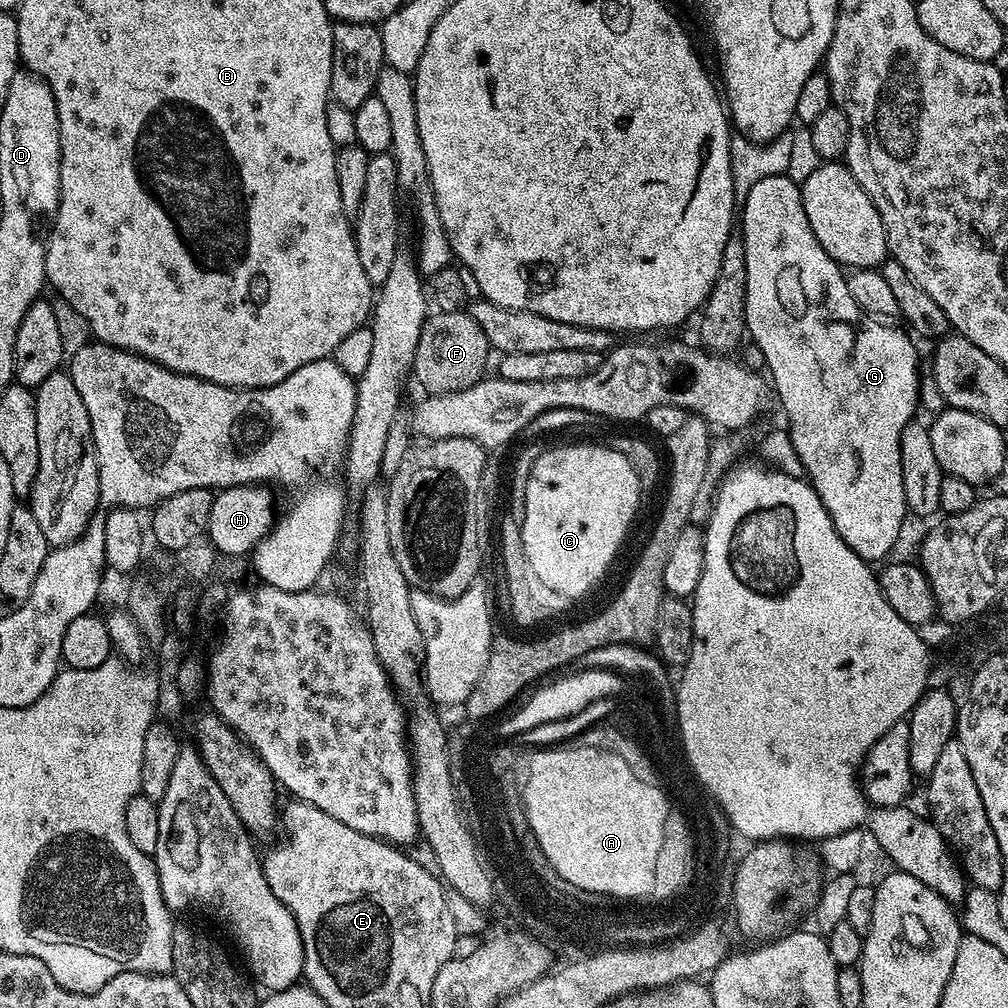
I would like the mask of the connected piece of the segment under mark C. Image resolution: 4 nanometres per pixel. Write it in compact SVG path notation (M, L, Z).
M607 443L600 444L560 444L557 448L552 446L545 447L544 453L533 464L533 468L529 472L529 481L526 482L525 494L525 514L521 524L521 540L526 550L526 558L533 568L534 574L538 576L542 583L550 588L550 590L558 594L568 595L573 598L584 596L604 575L608 572L608 567L612 564L612 559L616 556L616 551L620 548L620 543L624 540L624 535L628 532L628 527L632 524L632 519L636 516L636 511L640 508L640 494L642 487L640 477L635 472L634 466L627 458L619 453L618 450L610 449Z

